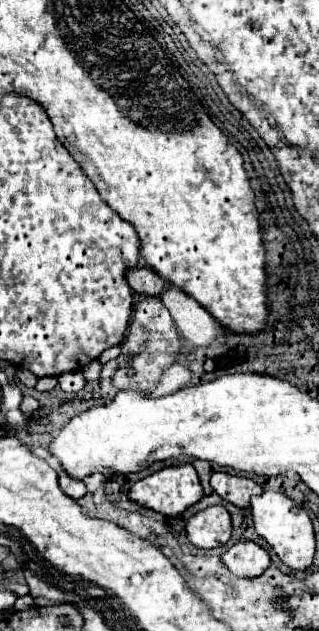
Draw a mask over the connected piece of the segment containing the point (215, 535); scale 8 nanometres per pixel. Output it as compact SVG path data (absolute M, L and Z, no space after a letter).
M220 505L204 509L188 521L186 535L194 547L200 547L200 549L220 547L228 543L232 535L230 513Z

